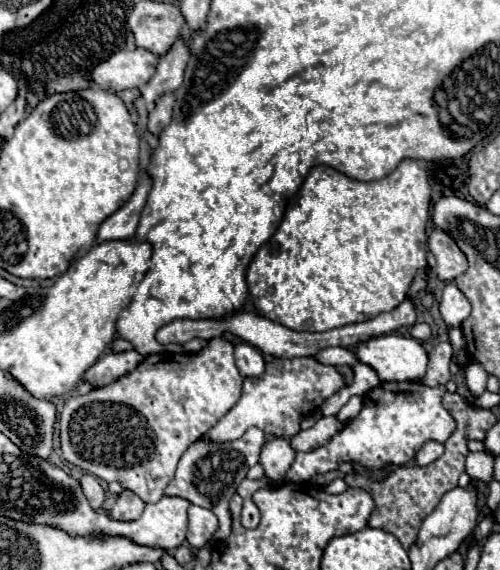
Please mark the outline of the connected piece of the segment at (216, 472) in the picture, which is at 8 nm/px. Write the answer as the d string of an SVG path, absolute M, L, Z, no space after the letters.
M251 427L243 437L237 441L209 441L209 439L197 439L181 457L177 465L177 473L173 481L167 485L165 495L183 497L193 505L211 509L219 517L219 529L215 533L215 539L223 541L231 533L231 513L229 513L229 499L237 491L239 483L245 479L247 471L259 461L259 451L265 443L265 435L261 429Z

